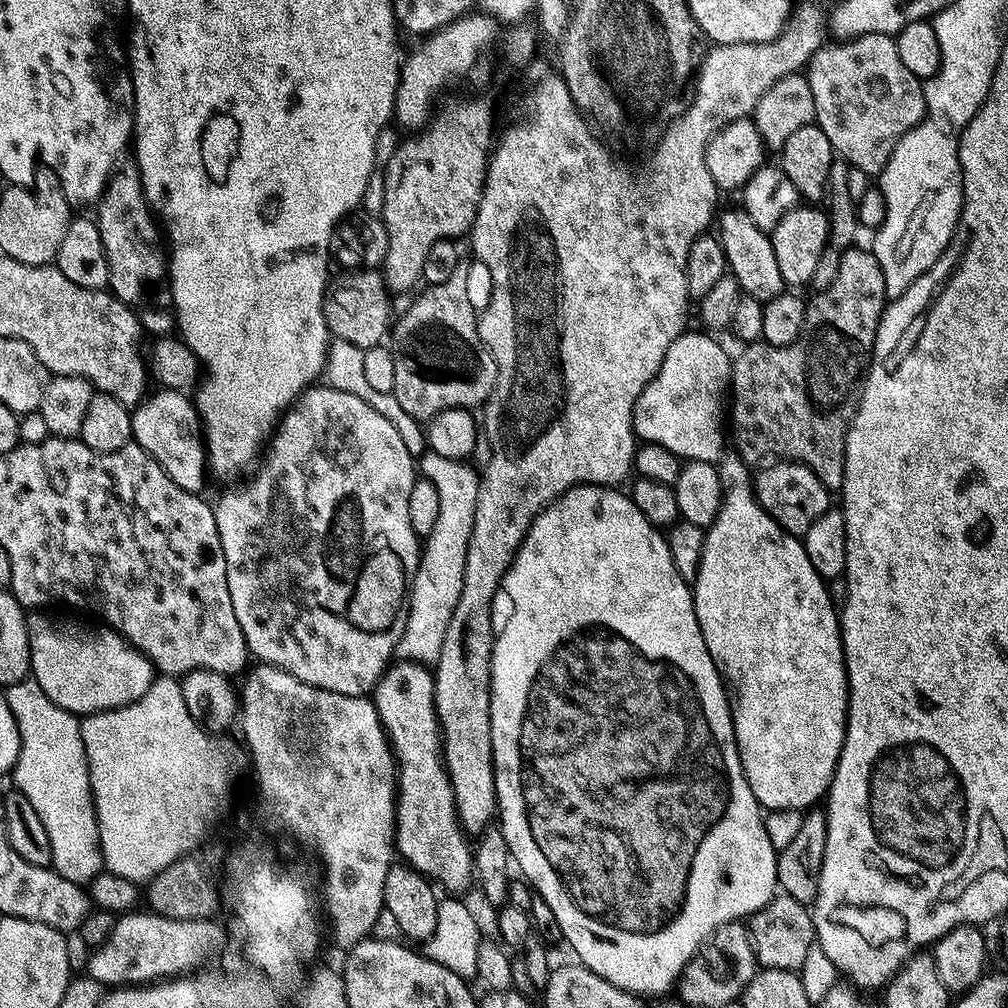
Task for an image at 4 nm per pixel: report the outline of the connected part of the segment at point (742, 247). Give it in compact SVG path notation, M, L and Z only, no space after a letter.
M740 206L730 209L729 212L721 211L718 216L718 228L719 224L718 235L722 242L722 250L726 254L728 272L738 282L741 293L755 300L767 302L778 298L778 294L785 292L786 285L782 278L782 270L778 270L778 258L774 258L774 246L772 245L771 235L758 230L758 226L754 226L754 222L750 219L750 214L746 214L743 207Z

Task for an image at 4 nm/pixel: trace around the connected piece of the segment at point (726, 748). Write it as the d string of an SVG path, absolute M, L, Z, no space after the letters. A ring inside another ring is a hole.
M581 484L579 488L571 488L570 491L559 496L553 504L549 504L538 518L530 526L522 546L512 558L512 565L508 573L504 575L503 591L508 591L512 599L512 613L504 624L504 629L499 629L492 646L492 677L490 678L490 730L492 731L492 765L496 775L496 802L498 805L498 827L503 832L511 859L520 867L519 875L534 889L535 895L540 896L554 910L554 918L560 927L560 935L570 947L576 951L575 959L590 969L594 974L606 978L614 986L618 986L627 992L635 992L641 998L648 996L660 996L663 992L671 993L680 972L690 962L690 958L700 951L700 945L707 941L718 926L743 921L751 917L762 906L766 906L777 895L776 882L776 858L777 852L774 846L770 846L770 838L766 838L766 826L764 825L765 813L760 803L754 798L750 786L746 782L746 774L742 770L742 762L736 745L736 735L732 725L732 710L730 696L726 691L726 685L720 678L720 671L716 669L714 658L710 658L710 650L706 650L706 642L702 638L702 630L698 626L696 611L692 605L692 588L689 581L684 580L674 570L674 562L670 558L668 541L662 535L661 529L651 524L634 506L631 495L624 496L612 486L599 484Z

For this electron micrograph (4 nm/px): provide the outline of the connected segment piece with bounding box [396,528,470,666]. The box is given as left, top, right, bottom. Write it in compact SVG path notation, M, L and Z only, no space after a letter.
M432 528L420 554L420 564L412 579L412 596L408 600L406 630L396 647L396 656L401 661L412 661L425 666L435 665L442 654L442 638L446 638L446 626L450 626L450 614L458 606L458 594L462 594L462 574L466 570L466 550L470 534L468 528Z

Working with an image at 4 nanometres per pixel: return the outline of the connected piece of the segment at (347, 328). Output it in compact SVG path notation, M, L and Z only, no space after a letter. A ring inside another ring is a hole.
M376 270L348 271L352 272L331 281L324 298L324 317L329 333L337 340L345 340L363 349L383 345L394 320L383 275Z

